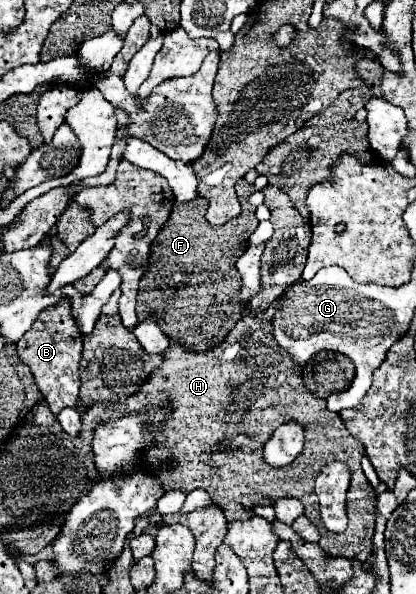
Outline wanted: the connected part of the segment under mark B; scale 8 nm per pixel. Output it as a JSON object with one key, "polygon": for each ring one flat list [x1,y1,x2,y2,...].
{"polygon":[[60,302,50,310,44,310,32,328,18,340,18,356,32,368,36,384,50,404,52,414,60,414,62,408,74,408,80,388,80,358,82,358,82,334,72,318,68,302]]}

